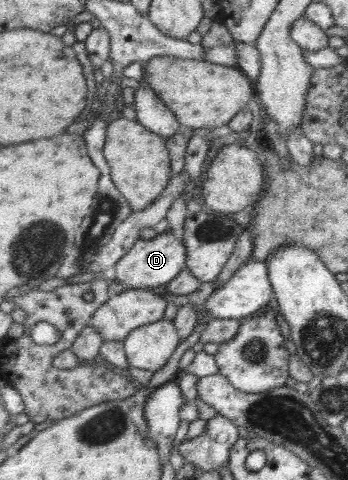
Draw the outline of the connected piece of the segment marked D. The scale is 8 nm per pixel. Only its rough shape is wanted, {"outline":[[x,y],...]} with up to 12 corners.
{"outline":[[163,228],[116,262],[123,288],[151,290],[187,266],[181,234]]}

